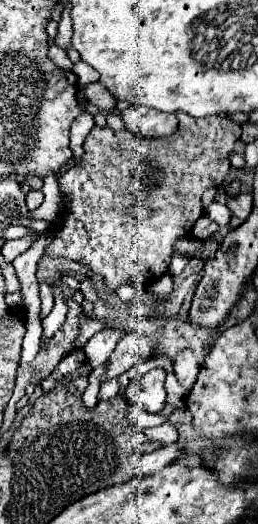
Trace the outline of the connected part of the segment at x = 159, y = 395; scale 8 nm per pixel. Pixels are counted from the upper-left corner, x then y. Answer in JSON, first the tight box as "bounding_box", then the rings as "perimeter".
{"bounding_box":[127,368,165,412],"perimeter":[[[155,368],[133,380],[127,388],[127,398],[147,412],[161,412],[165,408],[165,368]]]}

